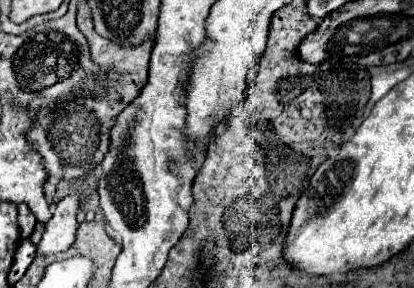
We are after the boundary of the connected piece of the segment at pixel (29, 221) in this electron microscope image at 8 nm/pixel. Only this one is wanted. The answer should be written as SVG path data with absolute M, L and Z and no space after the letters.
M24 203L18 205L18 225L21 239L27 239L33 232L37 221L28 206Z

